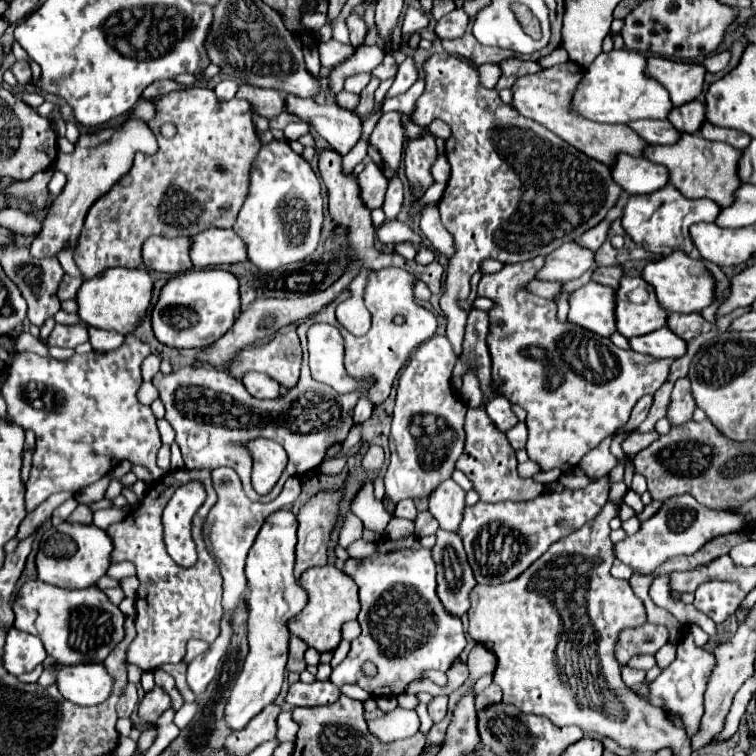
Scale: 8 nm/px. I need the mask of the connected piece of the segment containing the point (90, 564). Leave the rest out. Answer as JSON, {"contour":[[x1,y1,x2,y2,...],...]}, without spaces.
{"contour":[[63,522,61,526,43,532,39,552,35,558,39,580,61,588,95,586,97,580,105,576,107,568,111,566,111,552,113,552,113,540,105,530,93,524,85,526,85,524]]}

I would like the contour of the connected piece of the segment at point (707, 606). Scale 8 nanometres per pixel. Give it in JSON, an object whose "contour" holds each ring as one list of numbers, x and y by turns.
{"contour":[[703,582,695,590,693,606,709,616,715,624,723,624,743,602,745,592,739,588,737,582]]}

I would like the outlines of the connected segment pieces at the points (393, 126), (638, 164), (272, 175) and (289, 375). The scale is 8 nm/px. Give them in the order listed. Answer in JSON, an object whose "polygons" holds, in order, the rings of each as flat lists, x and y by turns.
{"polygons":[[[399,110,383,114,371,134,371,140,369,140,371,144,375,144,381,150,383,162,387,166,383,170,383,174,387,176,387,180,397,172,399,162,401,162,401,154,403,154,403,148,407,142,401,116,403,116,403,112,399,112]],[[629,154,617,156,615,166,611,166,613,180,633,196,653,194,669,182,669,170,661,164,653,164,645,158,635,158]],[[285,140,265,144,253,164,251,188,233,230,245,240,249,260,263,272,309,258,321,240,321,182,311,164,295,154]],[[283,330,271,342,241,352,239,360,231,364,229,374,233,378,241,378,245,372,255,370,273,376,273,380,277,380,285,388,293,388,293,384,297,384,299,380,299,364,299,338,295,336,295,332,291,334,291,330]]]}

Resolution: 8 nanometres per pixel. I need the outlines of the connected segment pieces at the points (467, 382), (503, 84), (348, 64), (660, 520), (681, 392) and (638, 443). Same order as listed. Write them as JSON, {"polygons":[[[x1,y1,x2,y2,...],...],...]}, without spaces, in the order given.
{"polygons":[[[473,371,467,372,463,377,461,396,470,408,479,408,483,404,483,393,479,386,479,380]],[[509,58,505,62,501,62,501,80,497,82,497,90,501,88,511,88,515,84,517,78,525,76,525,74,535,74,541,70,539,62,531,62,531,60,519,60,519,58]],[[363,44,363,46,355,48,355,54,331,72,331,78,329,78,331,90,335,94,341,92,347,76,353,76,359,72,371,72,375,66,379,66,383,62,383,56,385,56,385,52,377,44,371,44,371,46]],[[683,494,667,500,663,508,649,518,647,522,641,524,641,530,633,536,627,536,616,544,613,544,615,558,621,560,623,564,631,566,633,572,649,576,653,574,655,568,659,568,665,560,681,554,693,554,697,552,703,544,713,540,715,536,723,536,729,532,737,532,745,528,745,514,737,512,723,512,723,510,711,510,703,504,699,504,693,496]],[[679,378,675,382,673,394,671,394,671,406,669,406,669,412,667,412,669,422,673,426,679,426,679,424,689,422,693,418,695,408,697,408,697,404,695,404,693,394,691,394,689,378]],[[633,432,633,434,629,434,629,436,625,438,623,450,633,456,633,454,637,454,639,450,647,448,651,442,655,442,657,438,659,438,657,432,647,432,647,434,637,434,637,432]]]}

